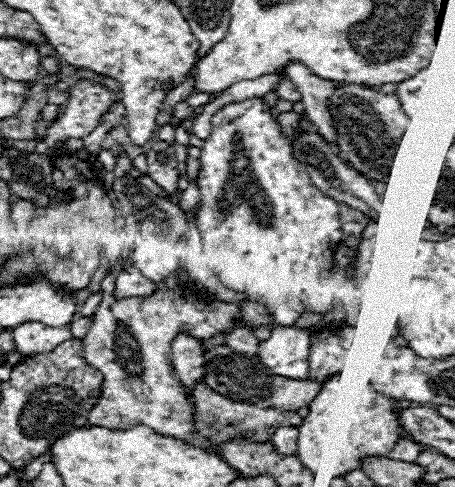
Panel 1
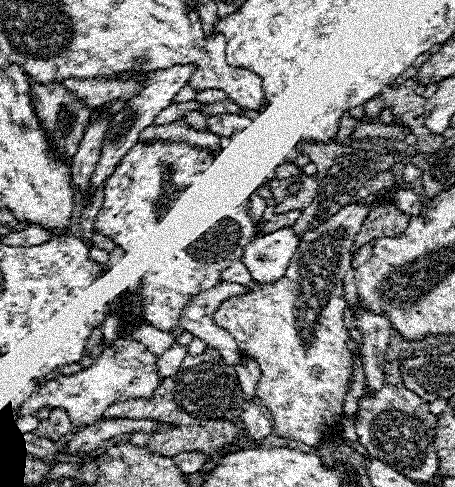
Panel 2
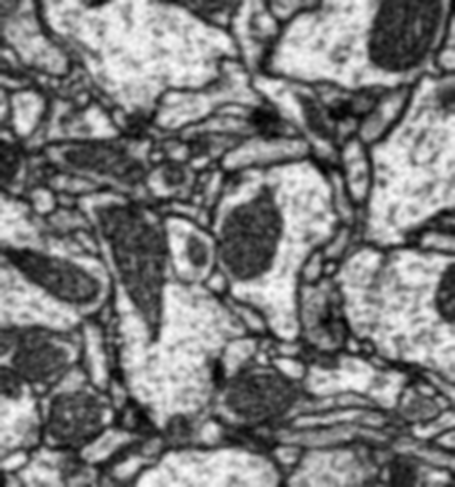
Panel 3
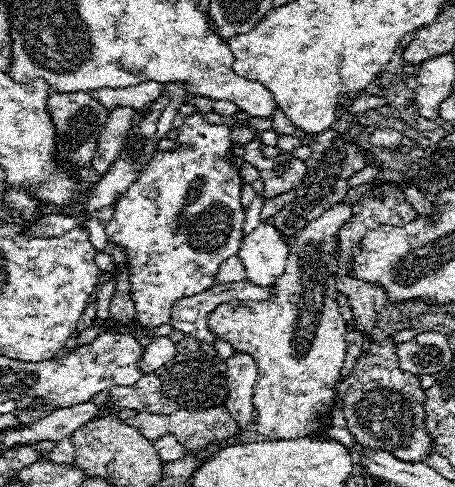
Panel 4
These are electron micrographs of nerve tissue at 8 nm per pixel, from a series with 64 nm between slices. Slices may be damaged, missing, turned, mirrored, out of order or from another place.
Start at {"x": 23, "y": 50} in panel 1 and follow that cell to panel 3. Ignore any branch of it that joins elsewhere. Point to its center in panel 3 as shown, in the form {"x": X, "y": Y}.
{"x": 26, "y": 111}

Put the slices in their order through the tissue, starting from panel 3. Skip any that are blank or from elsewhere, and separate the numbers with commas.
3, 2, 4, 1

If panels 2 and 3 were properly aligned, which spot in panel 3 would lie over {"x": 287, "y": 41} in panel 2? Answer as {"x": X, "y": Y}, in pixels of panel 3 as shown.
{"x": 138, "y": 58}

